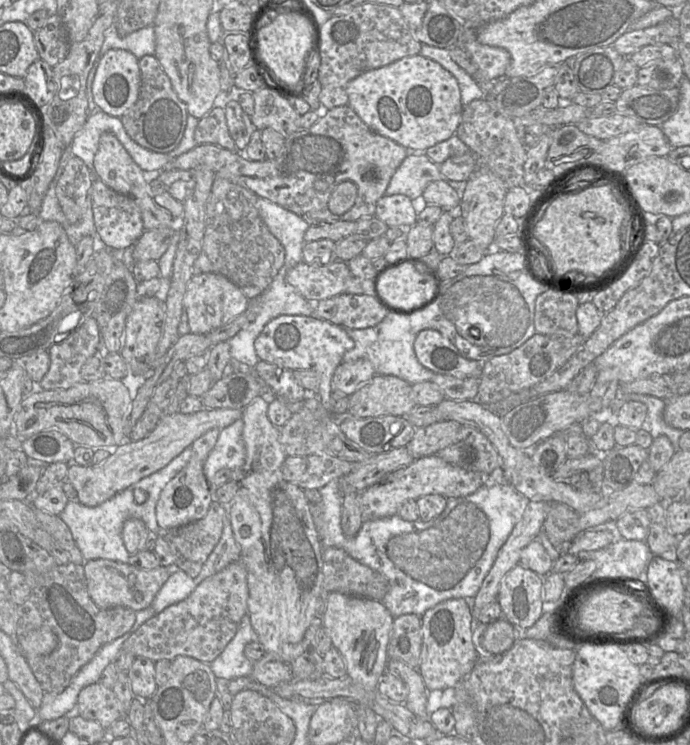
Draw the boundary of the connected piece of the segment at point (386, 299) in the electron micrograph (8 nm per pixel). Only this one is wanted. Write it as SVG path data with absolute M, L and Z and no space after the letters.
M404 263L381 272L374 281L376 296L385 304L409 308L428 299L434 284L430 276Z

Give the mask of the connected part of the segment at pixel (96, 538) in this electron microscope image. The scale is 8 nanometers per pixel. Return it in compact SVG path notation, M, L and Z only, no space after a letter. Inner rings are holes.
M187 447L161 470L141 479L96 507L87 507L78 501L68 501L64 510L59 514L59 517L70 529L72 537L85 561L106 559L128 564L130 554L123 543L122 529L124 522L130 518L142 520L151 535L162 535L163 532L156 519L157 502L161 491L167 483L188 464L191 454L191 447ZM136 490L142 490L147 494L147 499L142 504L137 504L134 500Z

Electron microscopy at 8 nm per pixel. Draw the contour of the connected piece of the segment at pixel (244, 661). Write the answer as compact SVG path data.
M248 614L242 618L238 630L222 653L209 665L216 678L232 680L241 677L252 677L253 663L245 654L245 646L258 641Z

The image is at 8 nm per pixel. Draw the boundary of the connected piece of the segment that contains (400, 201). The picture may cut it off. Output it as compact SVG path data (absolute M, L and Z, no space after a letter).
M384 195L375 208L375 217L388 227L411 227L417 222L412 200L406 195Z

